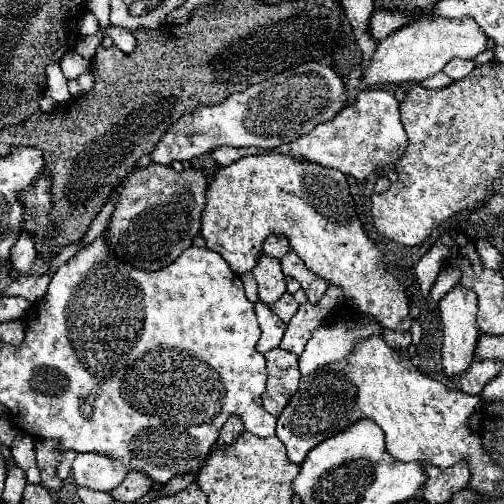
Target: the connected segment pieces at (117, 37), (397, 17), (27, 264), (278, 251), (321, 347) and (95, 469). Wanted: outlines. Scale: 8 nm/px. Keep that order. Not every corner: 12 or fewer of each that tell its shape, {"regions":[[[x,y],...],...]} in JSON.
{"regions":[[[120,27],[102,29],[118,49],[130,53],[134,49],[132,31]],[[374,11],[372,35],[382,41],[392,31],[412,23],[416,17],[404,13]],[[22,233],[12,247],[12,265],[30,273],[38,253],[28,233]],[[268,235],[262,253],[284,257],[290,251],[284,235]],[[348,317],[322,323],[300,355],[302,375],[342,361],[380,325],[348,329]],[[80,453],[74,483],[112,491],[128,473],[120,459]]]}

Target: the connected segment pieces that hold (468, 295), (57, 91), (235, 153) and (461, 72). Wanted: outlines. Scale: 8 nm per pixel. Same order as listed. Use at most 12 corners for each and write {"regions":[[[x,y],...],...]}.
{"regions":[[[476,293],[440,303],[442,365],[454,379],[476,361]],[[60,63],[48,65],[46,93],[58,103],[70,99]],[[222,147],[212,151],[220,165],[246,157],[244,149]],[[452,59],[444,67],[452,81],[468,77],[474,69],[474,61]]]}

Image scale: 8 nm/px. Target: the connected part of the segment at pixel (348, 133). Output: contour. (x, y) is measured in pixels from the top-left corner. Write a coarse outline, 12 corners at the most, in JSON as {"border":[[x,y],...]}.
{"border":[[384,89],[274,149],[360,181],[404,157],[400,103]]}

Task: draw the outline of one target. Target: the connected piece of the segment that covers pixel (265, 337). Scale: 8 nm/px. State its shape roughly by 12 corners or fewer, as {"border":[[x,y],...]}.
{"border":[[262,301],[256,303],[262,335],[256,349],[280,345],[286,323]]}

